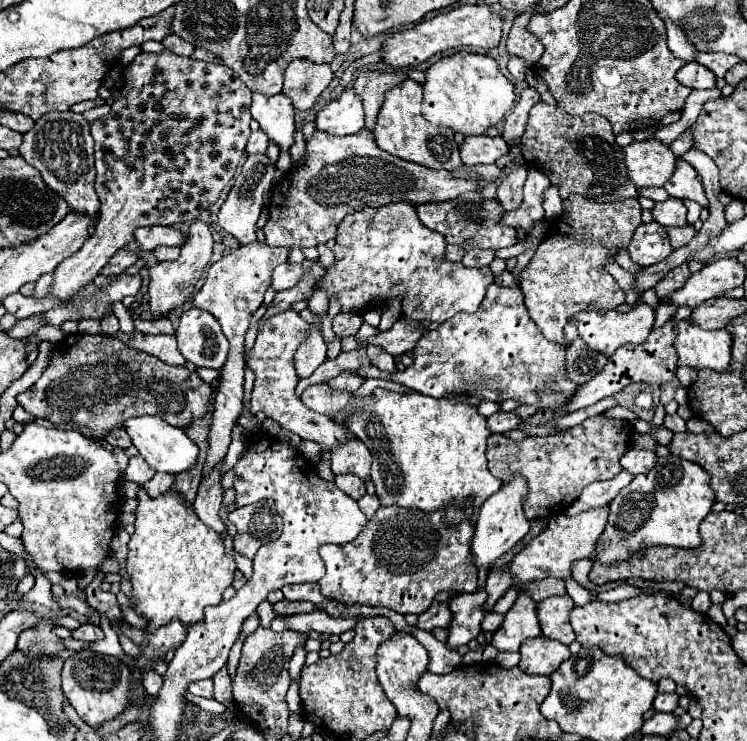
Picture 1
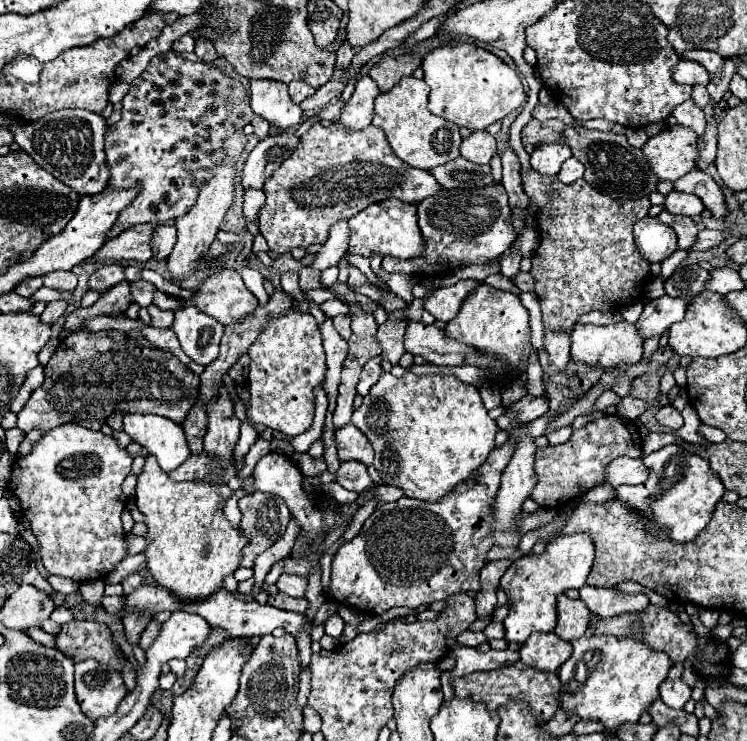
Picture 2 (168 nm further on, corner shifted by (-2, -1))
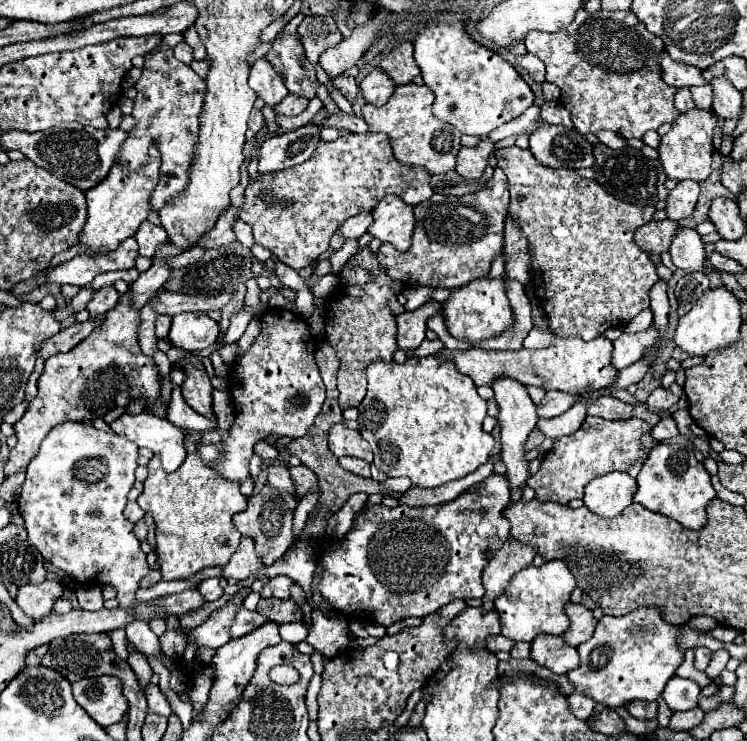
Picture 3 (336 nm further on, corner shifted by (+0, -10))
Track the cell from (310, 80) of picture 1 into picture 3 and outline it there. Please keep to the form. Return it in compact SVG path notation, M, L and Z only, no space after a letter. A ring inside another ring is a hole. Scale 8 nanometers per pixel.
M288 94L278 106L274 106L274 112L276 112L276 114L284 114L284 116L296 116L296 114L300 114L302 110L306 110L306 106L308 106L308 100L306 100L306 98Z

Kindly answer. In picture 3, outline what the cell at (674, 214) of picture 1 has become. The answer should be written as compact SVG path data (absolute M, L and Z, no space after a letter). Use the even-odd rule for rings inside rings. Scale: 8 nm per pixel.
M680 228L672 240L670 256L676 268L698 272L706 264L706 252L702 238L692 228Z

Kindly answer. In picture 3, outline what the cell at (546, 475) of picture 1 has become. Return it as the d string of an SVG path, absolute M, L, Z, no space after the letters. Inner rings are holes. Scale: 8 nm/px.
M586 416L582 426L570 434L560 436L552 450L542 458L540 470L526 482L536 490L536 498L542 502L568 504L574 498L584 496L584 486L596 476L604 476L614 470L628 472L632 464L642 462L648 450L640 444L640 438L650 432L650 426L640 418L630 420L604 420L598 416Z

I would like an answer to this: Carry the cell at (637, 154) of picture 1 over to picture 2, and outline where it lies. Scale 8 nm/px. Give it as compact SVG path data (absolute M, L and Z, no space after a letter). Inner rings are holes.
M674 125L650 137L644 143L642 153L660 181L674 183L696 167L696 141L698 137L694 131Z

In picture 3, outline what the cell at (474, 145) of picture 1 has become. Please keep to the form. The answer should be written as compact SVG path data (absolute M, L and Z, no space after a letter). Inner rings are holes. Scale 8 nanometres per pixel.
M484 138L474 148L462 148L458 154L456 172L468 180L478 180L484 174L484 168L488 166L488 156L494 150L494 144Z

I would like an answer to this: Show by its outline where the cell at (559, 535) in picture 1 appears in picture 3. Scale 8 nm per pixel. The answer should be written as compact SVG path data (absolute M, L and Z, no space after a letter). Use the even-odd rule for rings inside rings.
M562 560L546 562L540 568L528 566L520 570L512 578L506 592L496 598L496 612L500 614L502 634L516 642L532 642L538 634L564 634L570 626L564 606L570 600L570 592L574 588L576 580Z

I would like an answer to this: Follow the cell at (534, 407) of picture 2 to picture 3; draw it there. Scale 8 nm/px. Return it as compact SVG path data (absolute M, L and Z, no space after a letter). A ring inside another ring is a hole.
M546 392L544 400L538 406L538 416L540 418L554 418L564 414L568 408L576 404L576 394L566 394L566 392Z

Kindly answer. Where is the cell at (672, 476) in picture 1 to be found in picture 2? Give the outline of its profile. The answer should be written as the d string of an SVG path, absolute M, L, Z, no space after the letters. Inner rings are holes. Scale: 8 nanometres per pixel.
M666 445L642 461L650 469L648 479L636 487L620 485L620 489L616 489L618 501L638 513L638 517L646 523L644 531L648 535L676 543L692 541L710 523L716 503L726 491L720 477L712 473L706 459L688 453L678 445Z

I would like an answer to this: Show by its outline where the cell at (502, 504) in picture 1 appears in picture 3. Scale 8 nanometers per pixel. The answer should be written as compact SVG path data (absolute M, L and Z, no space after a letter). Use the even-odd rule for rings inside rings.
M508 376L496 378L496 382L492 384L492 390L496 394L496 404L500 406L498 424L500 424L500 440L502 440L502 460L508 468L506 476L510 480L510 488L514 488L528 480L528 462L524 462L524 444L528 434L534 430L538 422L538 414L536 414L534 402L526 392L526 386L518 384L514 378L508 378Z

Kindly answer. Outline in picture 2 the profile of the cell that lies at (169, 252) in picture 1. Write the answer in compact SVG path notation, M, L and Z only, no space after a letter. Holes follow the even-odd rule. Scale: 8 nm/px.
M156 225L154 237L152 237L152 249L156 259L168 259L176 245L176 227L174 225Z

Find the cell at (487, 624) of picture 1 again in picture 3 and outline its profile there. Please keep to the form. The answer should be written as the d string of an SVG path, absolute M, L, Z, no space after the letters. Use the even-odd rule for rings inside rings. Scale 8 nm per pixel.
M500 634L500 636L490 636L490 638L486 640L486 646L488 646L488 650L492 650L492 652L510 652L514 644L516 644L514 640L510 640L510 638L502 636L502 634Z

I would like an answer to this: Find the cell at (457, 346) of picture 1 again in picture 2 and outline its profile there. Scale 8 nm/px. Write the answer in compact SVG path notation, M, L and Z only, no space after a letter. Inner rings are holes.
M482 283L476 293L464 301L460 313L446 323L444 333L446 337L472 345L484 353L496 353L496 357L500 357L500 361L504 361L504 365L514 373L522 373L522 361L530 363L530 357L538 353L530 343L530 315L528 309L520 303L520 297L494 289L486 283Z

